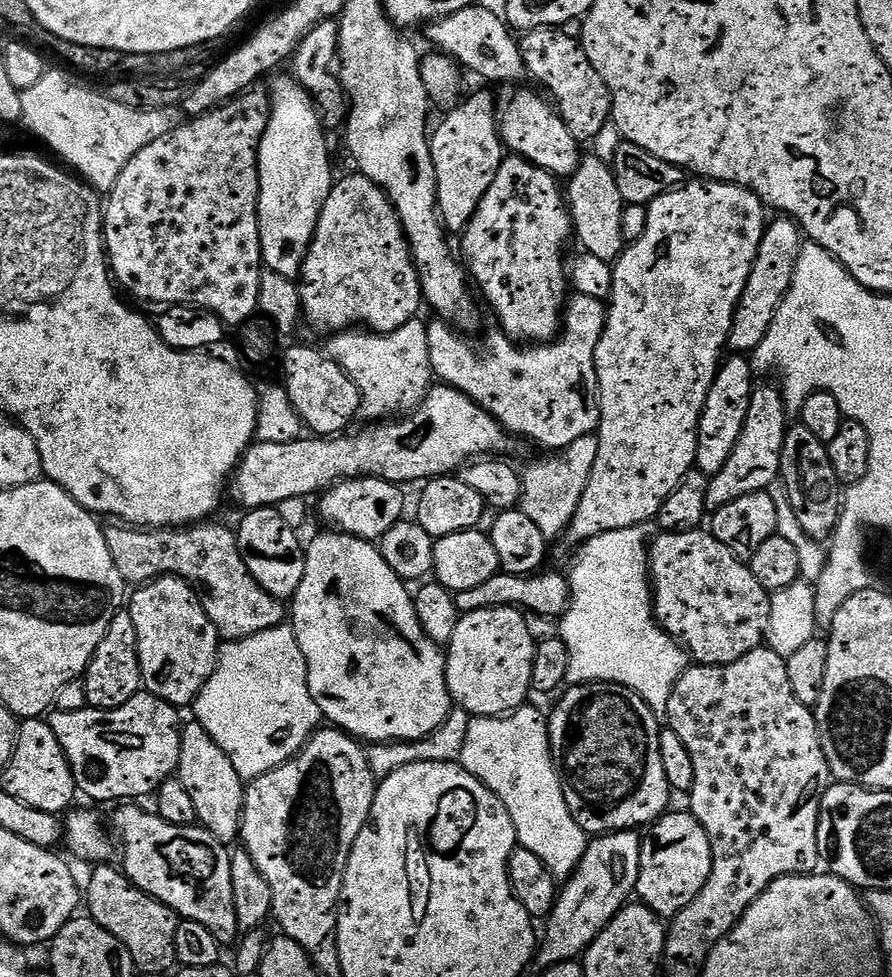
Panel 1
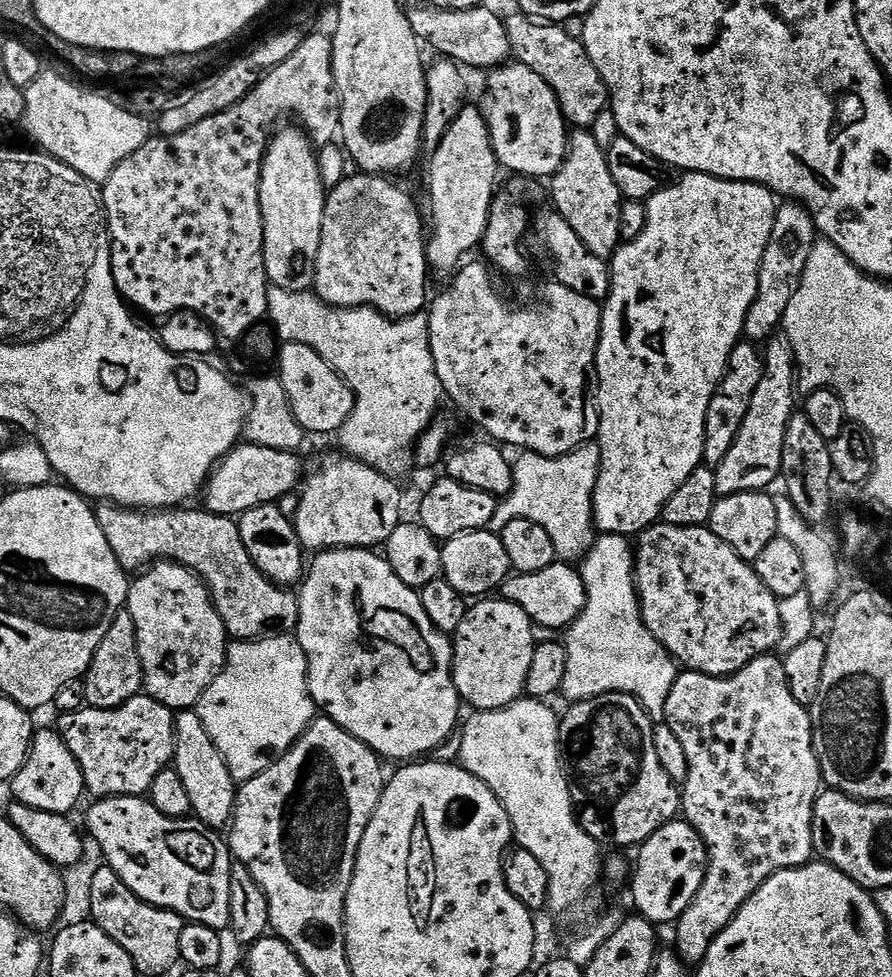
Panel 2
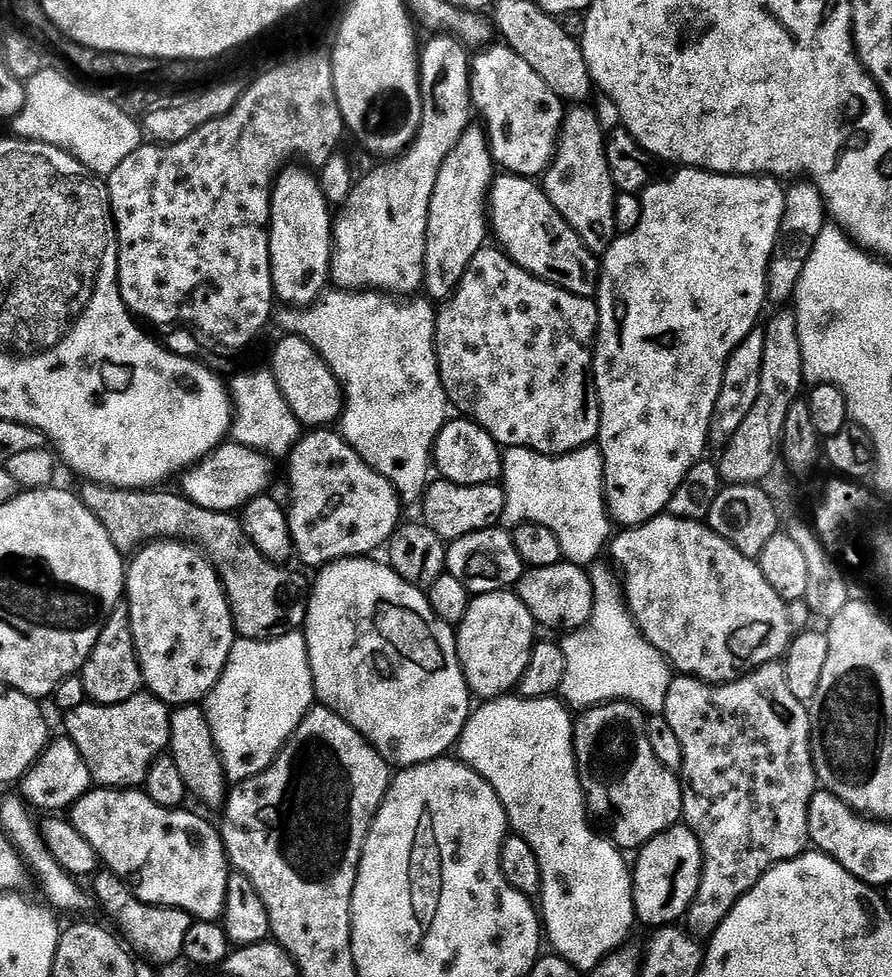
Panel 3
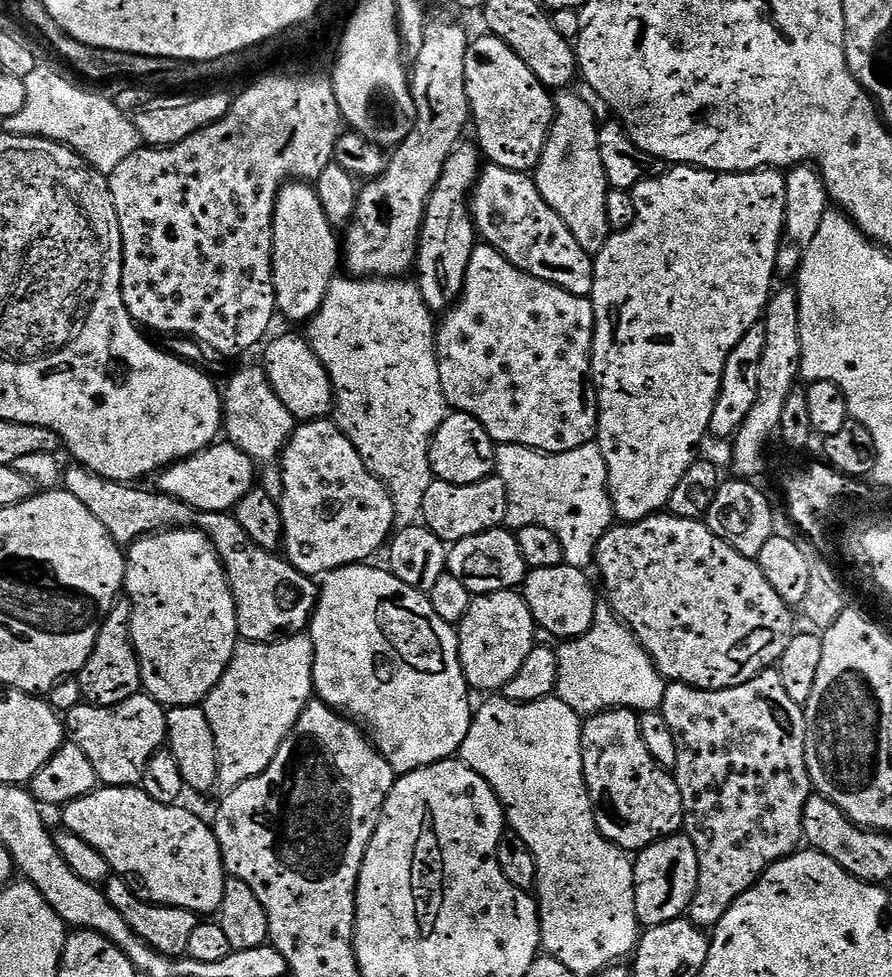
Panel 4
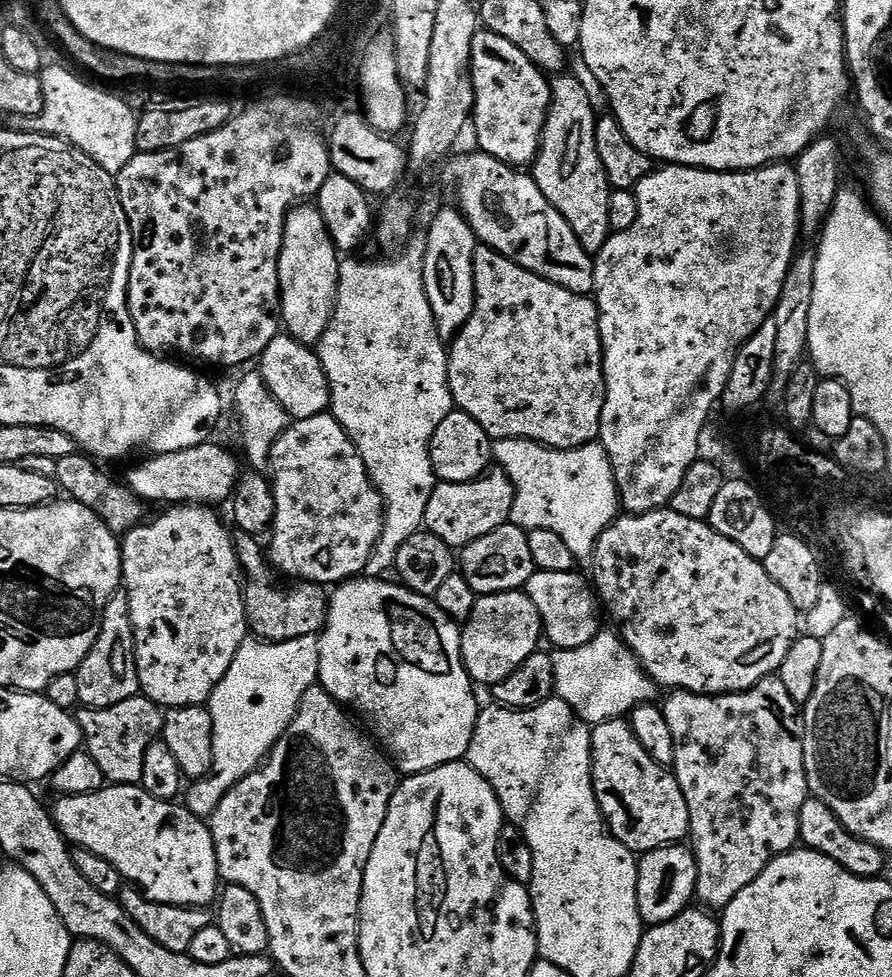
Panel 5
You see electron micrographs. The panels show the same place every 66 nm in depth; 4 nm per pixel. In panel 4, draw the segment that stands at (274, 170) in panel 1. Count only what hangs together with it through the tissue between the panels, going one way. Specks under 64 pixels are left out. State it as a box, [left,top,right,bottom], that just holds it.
[272,182,342,320]

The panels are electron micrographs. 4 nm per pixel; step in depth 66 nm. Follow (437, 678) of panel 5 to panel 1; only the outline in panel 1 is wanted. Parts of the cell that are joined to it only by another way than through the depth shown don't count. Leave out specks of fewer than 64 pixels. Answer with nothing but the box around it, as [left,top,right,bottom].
[290,530,454,744]

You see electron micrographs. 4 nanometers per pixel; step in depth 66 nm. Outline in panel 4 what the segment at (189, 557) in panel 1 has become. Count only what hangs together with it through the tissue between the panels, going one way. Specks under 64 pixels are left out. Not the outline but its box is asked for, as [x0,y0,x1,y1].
[62,463,318,644]

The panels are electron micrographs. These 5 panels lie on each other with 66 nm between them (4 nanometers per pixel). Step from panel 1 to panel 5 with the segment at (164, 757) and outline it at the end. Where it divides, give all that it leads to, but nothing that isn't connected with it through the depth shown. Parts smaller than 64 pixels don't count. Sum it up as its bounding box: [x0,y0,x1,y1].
[75,694,164,785]

